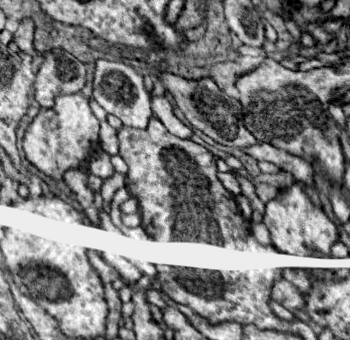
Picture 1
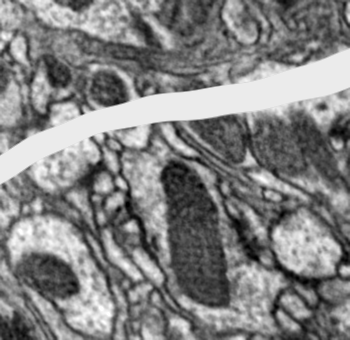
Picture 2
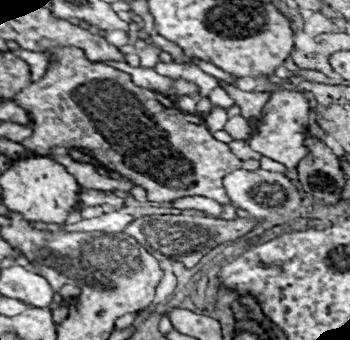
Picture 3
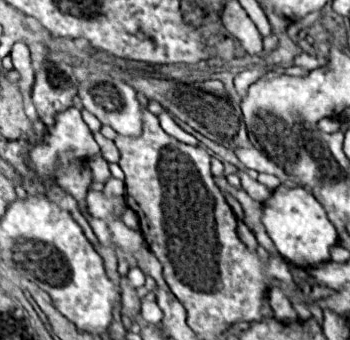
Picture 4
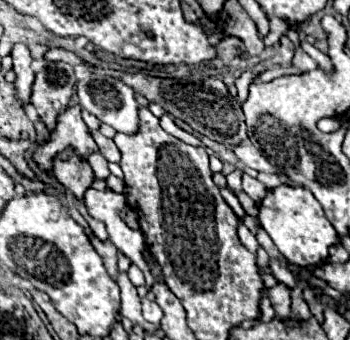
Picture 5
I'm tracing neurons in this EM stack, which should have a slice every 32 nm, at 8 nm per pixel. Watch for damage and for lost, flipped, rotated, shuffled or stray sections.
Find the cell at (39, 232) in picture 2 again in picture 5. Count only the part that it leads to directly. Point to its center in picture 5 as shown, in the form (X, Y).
(37, 238)

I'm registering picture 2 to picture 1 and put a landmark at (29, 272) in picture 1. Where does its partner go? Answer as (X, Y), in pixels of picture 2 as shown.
(36, 266)

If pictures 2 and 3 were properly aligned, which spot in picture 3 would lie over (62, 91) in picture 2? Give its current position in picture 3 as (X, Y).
(304, 168)

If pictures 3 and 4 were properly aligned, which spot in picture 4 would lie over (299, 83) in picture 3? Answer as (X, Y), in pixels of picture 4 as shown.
(24, 175)

